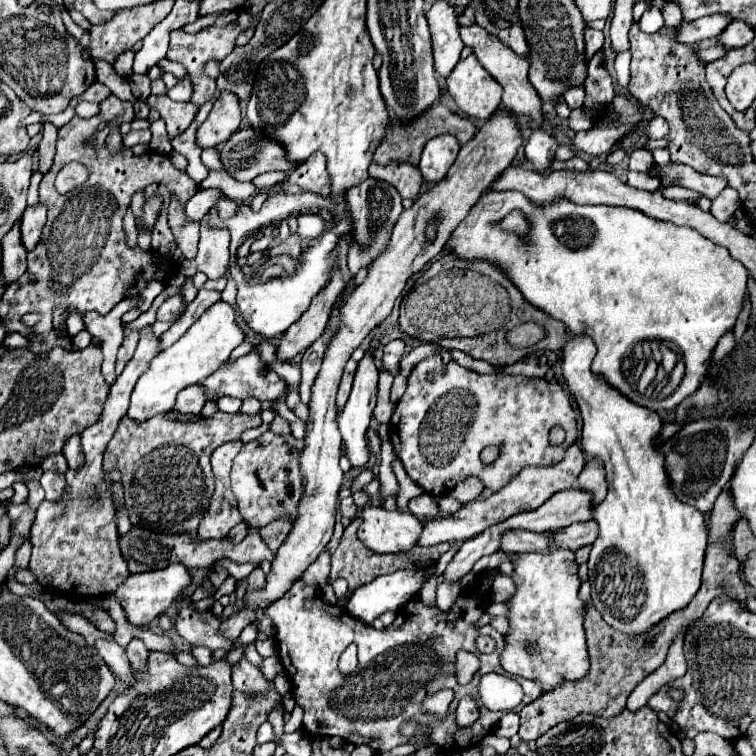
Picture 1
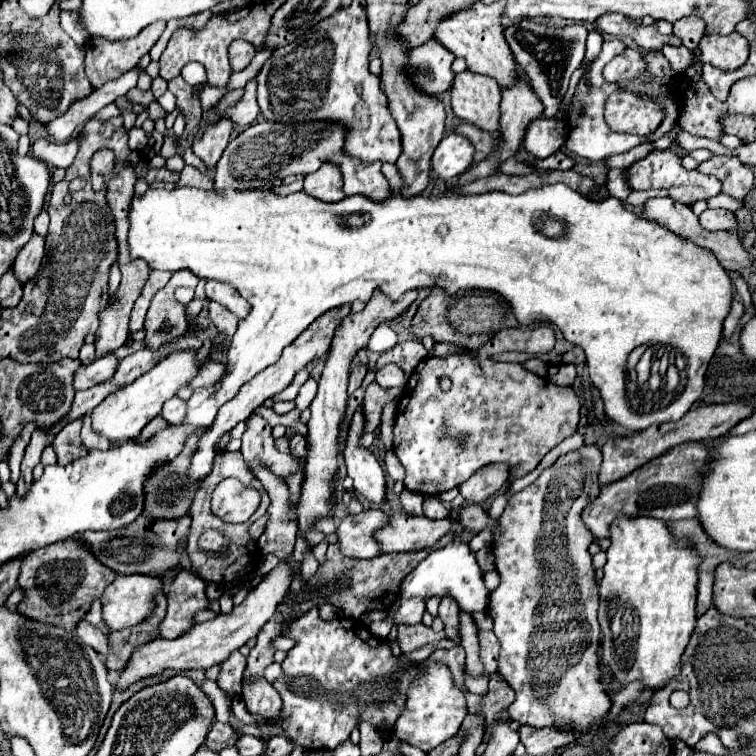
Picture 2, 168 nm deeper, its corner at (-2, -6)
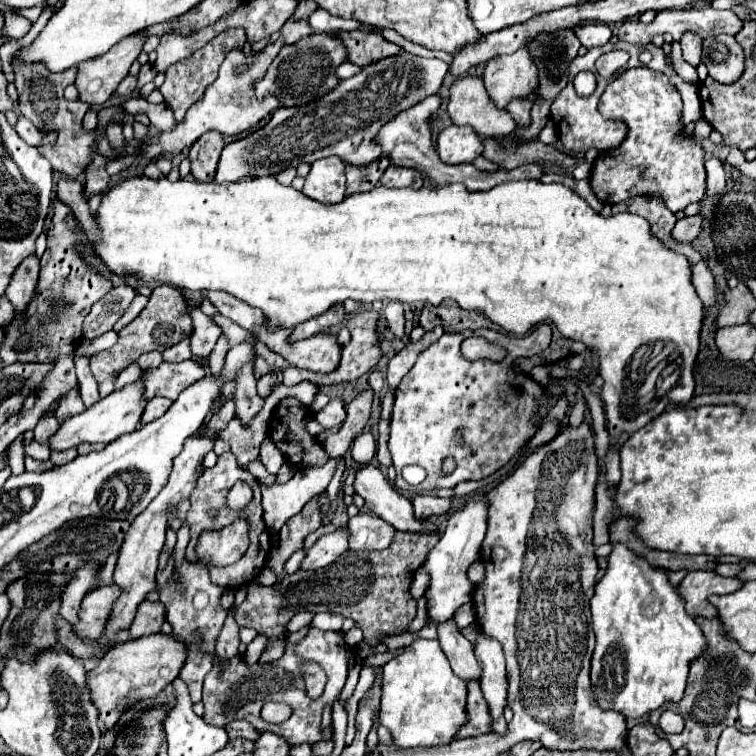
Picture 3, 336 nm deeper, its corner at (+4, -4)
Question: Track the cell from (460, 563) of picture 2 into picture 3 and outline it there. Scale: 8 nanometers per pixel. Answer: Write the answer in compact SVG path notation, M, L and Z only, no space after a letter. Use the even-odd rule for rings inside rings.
M476 492L466 500L466 504L458 512L454 512L448 518L446 530L442 532L438 544L434 546L428 560L424 562L424 568L430 574L430 586L424 596L428 598L428 604L430 604L428 618L432 624L442 624L450 620L462 604L472 602L474 584L468 580L466 570L472 562L480 560L480 548L486 534L486 522L488 522L488 498L486 498L486 492Z

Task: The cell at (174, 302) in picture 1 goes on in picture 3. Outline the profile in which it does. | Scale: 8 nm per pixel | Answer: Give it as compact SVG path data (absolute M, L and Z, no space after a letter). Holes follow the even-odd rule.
M172 286L154 288L154 294L148 300L146 308L128 326L124 326L118 332L118 342L110 350L104 350L90 358L90 370L100 386L100 396L104 398L114 390L114 374L112 374L114 370L126 368L132 360L136 360L144 352L152 352L152 350L164 352L166 348L184 340L188 334L192 334L192 318L188 314L188 306L184 302L182 292L174 290Z

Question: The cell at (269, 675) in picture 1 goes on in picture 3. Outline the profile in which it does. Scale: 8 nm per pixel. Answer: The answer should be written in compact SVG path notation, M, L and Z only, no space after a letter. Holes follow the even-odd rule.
M396 532L392 544L380 552L348 552L338 558L334 564L304 572L298 570L296 574L284 574L284 562L290 558L284 546L274 548L270 552L268 566L276 572L278 582L272 588L266 586L248 586L248 598L236 606L234 620L242 626L252 626L258 632L268 636L268 644L274 638L286 634L286 622L302 610L308 612L330 612L352 618L364 632L364 640L370 644L378 644L376 634L400 634L412 622L416 614L416 600L410 596L410 584L414 572L426 560L426 554L436 546L440 534L410 534L410 532Z

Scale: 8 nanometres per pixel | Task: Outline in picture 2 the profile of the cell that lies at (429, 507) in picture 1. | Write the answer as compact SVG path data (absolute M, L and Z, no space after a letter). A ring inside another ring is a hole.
M404 488L404 492L400 494L400 504L402 504L402 510L408 512L408 514L422 514L422 504L424 504L424 496L422 494L416 494L416 492L410 492Z

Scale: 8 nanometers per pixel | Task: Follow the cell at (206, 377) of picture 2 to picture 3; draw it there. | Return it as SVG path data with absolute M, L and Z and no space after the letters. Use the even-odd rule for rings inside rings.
M186 360L180 364L162 362L158 368L144 370L140 376L140 382L144 384L146 400L152 400L154 396L176 400L186 386L190 386L192 382L198 382L198 378L202 376L204 376L204 370L194 360Z

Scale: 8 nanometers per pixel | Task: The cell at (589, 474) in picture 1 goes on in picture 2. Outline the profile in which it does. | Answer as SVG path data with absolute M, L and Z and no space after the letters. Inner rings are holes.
M710 404L710 406L702 406L698 410L690 410L678 422L654 424L654 426L650 426L646 430L640 430L640 432L634 432L630 436L612 436L602 446L604 460L602 460L602 466L600 466L600 486L612 484L616 480L622 480L624 476L632 474L642 464L650 462L652 458L658 458L668 448L674 448L674 446L678 446L682 442L718 438L724 432L728 432L734 424L738 424L740 420L744 420L750 414L752 414L752 406L748 406L748 404Z

